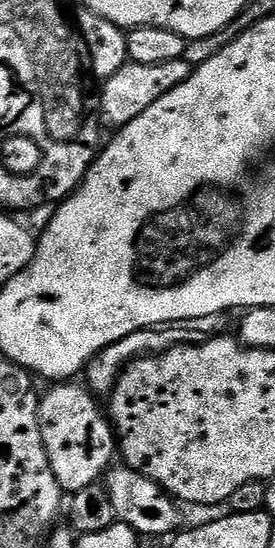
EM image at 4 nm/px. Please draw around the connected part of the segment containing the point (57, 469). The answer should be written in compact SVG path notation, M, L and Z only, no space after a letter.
M60 381L48 392L43 392L40 401L40 428L42 441L46 445L46 453L50 457L50 469L54 469L54 477L58 481L61 492L74 493L78 489L86 489L86 485L94 485L105 478L106 472L113 466L118 455L118 440L116 432L105 414L96 402L97 396L87 386L76 381Z

